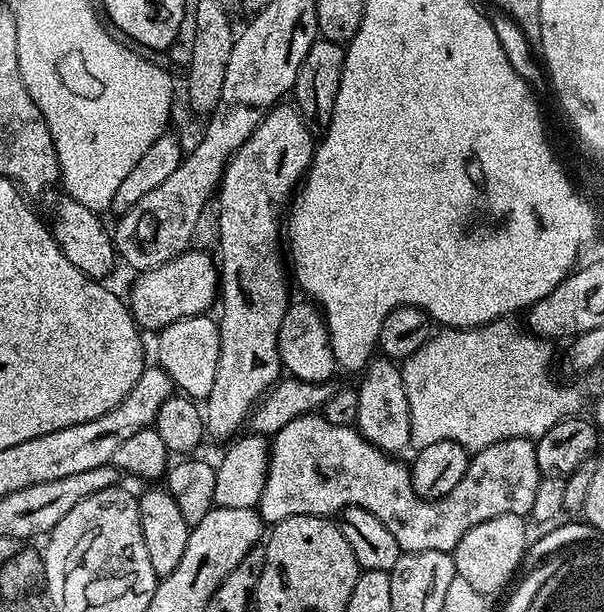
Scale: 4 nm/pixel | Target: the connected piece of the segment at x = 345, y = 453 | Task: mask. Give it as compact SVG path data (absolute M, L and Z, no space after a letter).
M322 414L294 418L294 422L286 422L286 426L271 437L266 486L258 505L259 514L271 526L291 516L332 518L345 508L361 508L370 510L370 514L374 514L374 518L378 518L378 522L394 534L401 553L438 550L452 554L458 542L462 542L462 536L468 530L474 530L478 522L486 522L502 514L527 517L532 511L534 493L542 479L535 443L527 436L494 442L475 453L468 461L466 474L462 474L462 482L458 482L458 486L454 486L454 490L450 490L450 494L441 500L423 500L418 496L412 485L409 465L396 459L400 458L372 444L356 426L336 424Z

